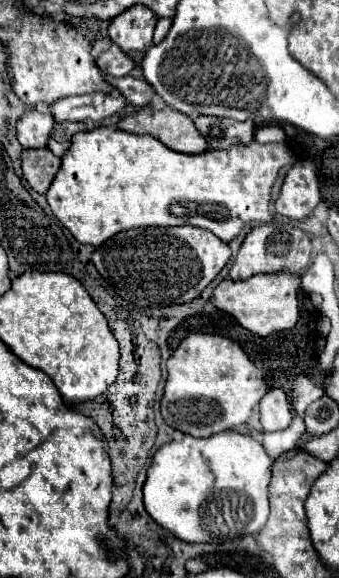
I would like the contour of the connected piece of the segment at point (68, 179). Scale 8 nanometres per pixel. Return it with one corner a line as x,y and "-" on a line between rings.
95,128
91,132
79,132
73,136
71,148
63,154
61,158
61,168
53,180
53,184
47,190
47,202
51,206
53,216
73,234
73,238
81,244
91,244
91,246
101,246
105,240
109,240
111,236
115,236
117,232
123,230
131,230
131,228
147,228
147,226
197,226
197,228
205,228
211,230
217,238
221,238
223,242
231,242
245,226
261,226
261,224
273,224
275,216
271,212
271,188
279,176
279,170
283,166
291,166
297,160
297,156
293,154
293,150
287,144
259,144
259,142
251,142
247,146
231,146
229,150
205,150
201,154
179,154
173,152
171,148
163,146
159,140
151,138
151,136
133,136
129,132
121,132
117,128

